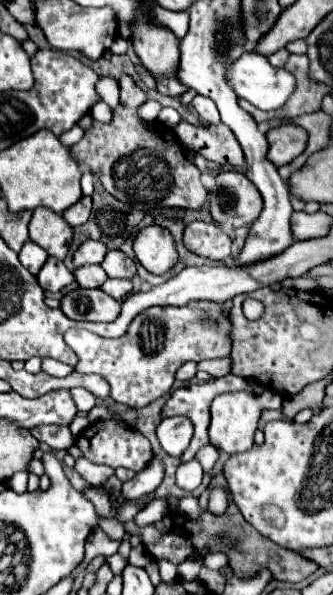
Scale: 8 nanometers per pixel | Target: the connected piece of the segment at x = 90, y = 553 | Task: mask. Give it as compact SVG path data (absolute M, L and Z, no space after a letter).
M100 527L90 535L90 539L88 539L88 543L85 545L85 558L84 561L72 572L73 577L77 577L81 574L86 566L94 559L94 557L98 557L98 555L114 555L116 551L118 551L118 547L120 547L120 543L122 541L114 541L114 539L110 539Z

